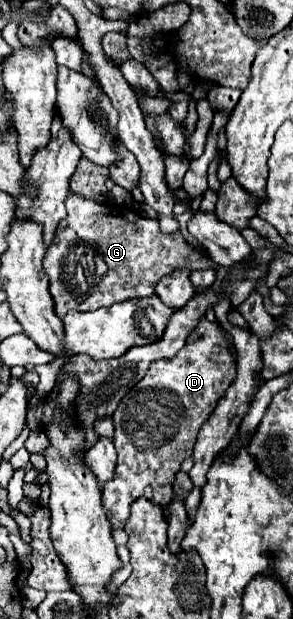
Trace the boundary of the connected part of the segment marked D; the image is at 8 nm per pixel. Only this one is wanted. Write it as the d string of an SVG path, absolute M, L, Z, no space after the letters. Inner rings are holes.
M202 317L194 333L188 335L186 345L174 357L154 361L146 377L118 403L114 413L118 465L112 481L102 487L104 507L108 509L108 519L114 529L124 529L128 509L132 501L142 495L142 489L152 487L152 501L158 505L170 501L180 463L192 455L202 423L210 417L218 399L234 381L234 375L236 357L230 351L226 333L218 323L210 323Z

